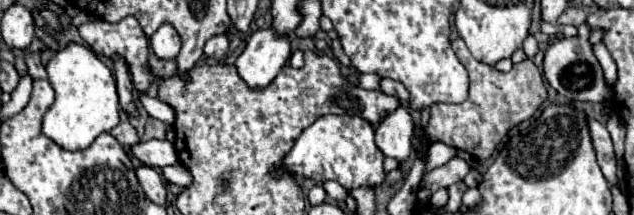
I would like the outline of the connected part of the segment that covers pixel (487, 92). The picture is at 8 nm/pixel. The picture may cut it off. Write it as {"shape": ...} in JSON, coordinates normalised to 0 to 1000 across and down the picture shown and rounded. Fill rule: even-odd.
{"shape":[[[721,172],[715,191],[715,237],[740,330],[740,367],[743,367],[740,460],[724,488],[683,484],[678,498],[678,558],[670,605],[681,633],[681,591],[686,591],[686,665],[702,665],[708,684],[737,702],[752,749],[765,749],[778,721],[778,702],[784,693],[790,647],[812,581],[841,544],[841,526],[863,460],[863,414],[856,395],[853,330],[844,312],[844,293],[838,274],[812,293],[803,340],[790,340],[781,312],[752,284],[740,247],[740,228],[727,172]]]}

